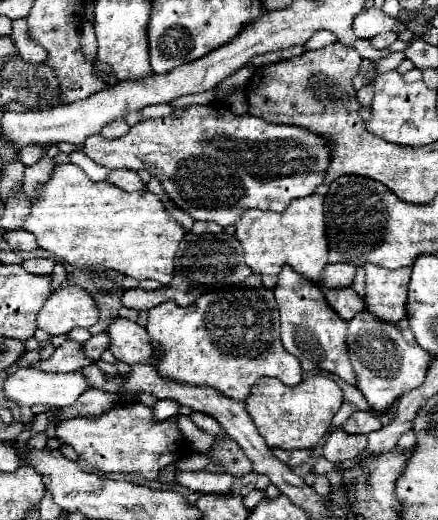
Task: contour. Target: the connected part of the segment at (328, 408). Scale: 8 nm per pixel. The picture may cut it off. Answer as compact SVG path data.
M309 376L297 386L287 386L277 378L263 378L247 398L247 412L253 418L267 446L273 448L315 448L329 432L331 420L343 404L343 392L329 376Z

